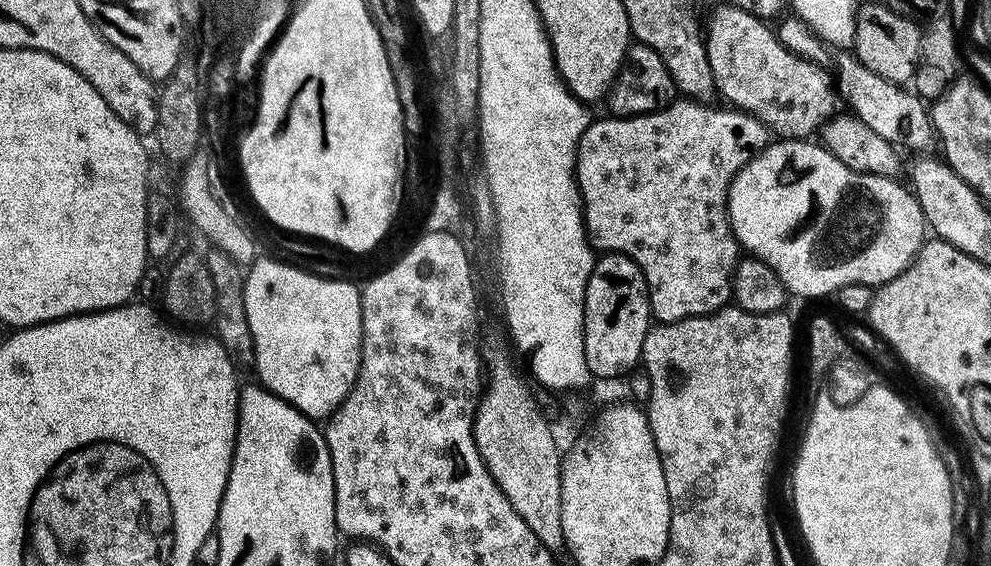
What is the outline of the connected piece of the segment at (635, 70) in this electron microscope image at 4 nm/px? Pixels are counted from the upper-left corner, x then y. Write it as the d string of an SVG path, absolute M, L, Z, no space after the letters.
M635 42L629 43L624 49L624 54L620 59L620 67L617 68L615 75L612 76L608 87L603 89L604 108L602 104L602 116L605 121L616 124L632 123L635 120L649 120L651 116L661 116L670 110L674 110L677 104L681 103L682 97L674 78L664 68L662 62L644 44Z

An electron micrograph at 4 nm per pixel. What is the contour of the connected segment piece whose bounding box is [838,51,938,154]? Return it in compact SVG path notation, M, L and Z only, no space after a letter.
M851 51L839 54L838 61L840 92L848 99L854 115L866 122L866 126L870 126L874 134L886 138L886 142L893 146L909 148L912 154L928 154L937 147L938 137L932 128L929 109L915 91L899 84L891 84L886 78L878 78L878 74L874 74L874 70L866 70L866 66L862 66L862 62Z

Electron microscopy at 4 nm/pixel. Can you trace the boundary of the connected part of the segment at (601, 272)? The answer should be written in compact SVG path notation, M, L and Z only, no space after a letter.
M608 254L603 257L598 270L592 279L588 295L588 346L590 350L590 366L594 370L597 381L616 384L627 381L633 371L644 363L646 350L646 334L650 334L650 326L654 323L650 294L646 290L646 282L630 262L630 258Z

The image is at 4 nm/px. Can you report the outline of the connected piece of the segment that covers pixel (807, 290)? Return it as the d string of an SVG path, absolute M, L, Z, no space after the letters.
M772 142L769 148L760 153L749 155L743 166L733 174L728 189L724 192L724 221L728 226L728 233L732 236L733 245L743 255L749 256L762 270L766 270L776 283L781 295L792 300L820 300L830 298L842 286L847 284L870 284L879 286L888 280L893 280L910 267L916 255L920 253L920 246L926 239L926 225L920 204L915 195L907 187L900 185L899 179L891 176L875 176L869 172L855 172L840 160L839 155L828 152L819 152L816 146L798 144L795 142Z

